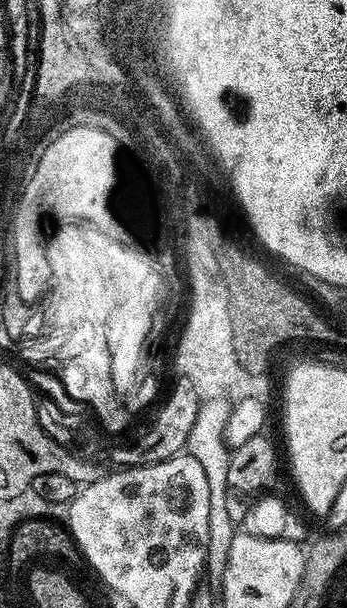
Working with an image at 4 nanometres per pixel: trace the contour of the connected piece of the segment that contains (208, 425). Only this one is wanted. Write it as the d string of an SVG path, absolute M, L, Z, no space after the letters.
M207 398L201 403L195 418L195 426L188 437L186 453L195 456L206 473L210 489L210 515L208 516L208 554L205 557L205 578L213 590L220 589L223 572L230 558L231 541L237 533L237 524L231 520L227 507L227 471L230 463L231 450L225 441L227 417L230 415L232 401L227 398Z

